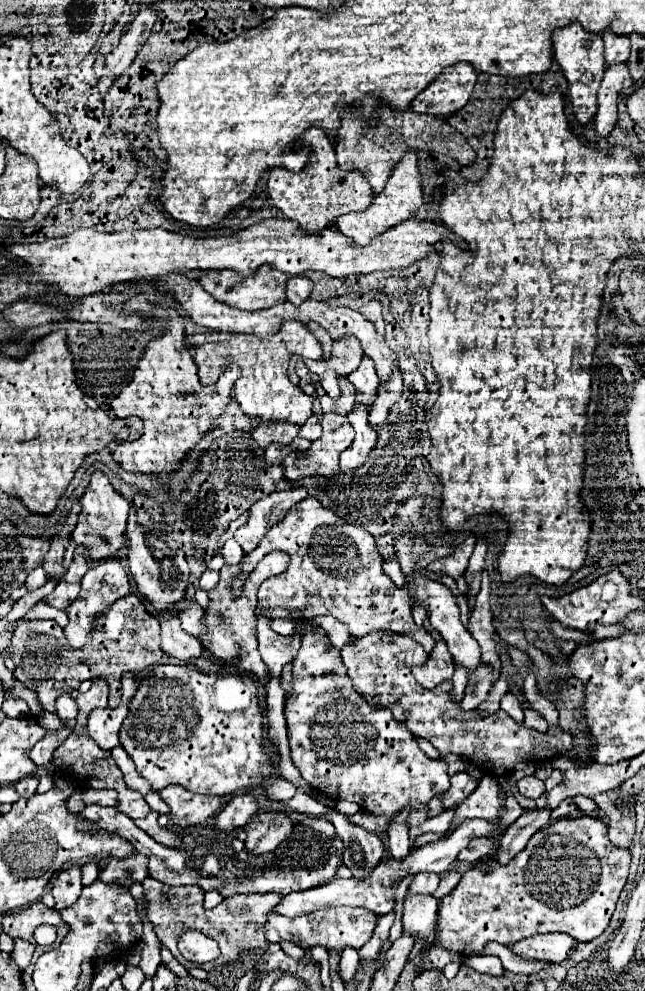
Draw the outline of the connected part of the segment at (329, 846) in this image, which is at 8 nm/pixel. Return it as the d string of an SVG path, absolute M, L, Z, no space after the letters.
M85 805L81 815L85 815L85 819L95 821L101 829L121 835L123 839L131 841L139 853L145 853L149 857L149 875L153 879L159 879L167 885L197 885L203 891L217 889L223 897L231 897L233 893L263 893L267 889L281 895L305 891L309 887L317 887L331 881L339 865L343 863L341 841L337 841L333 825L323 817L307 817L303 821L297 821L289 841L285 841L281 849L275 849L275 853L269 853L265 857L253 857L251 853L245 853L245 849L241 853L235 853L231 849L231 837L227 833L221 833L221 839L205 841L197 849L183 851L155 843L129 817L117 811L117 807Z

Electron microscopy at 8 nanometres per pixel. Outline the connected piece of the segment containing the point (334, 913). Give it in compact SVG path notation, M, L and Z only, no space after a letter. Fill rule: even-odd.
M363 907L319 909L315 913L307 913L307 915L293 917L293 919L283 917L277 911L269 911L267 923L265 923L265 937L269 941L273 941L273 943L281 943L281 941L293 941L293 937L297 935L305 949L321 945L329 953L341 955L345 947L353 947L353 949L363 947L369 941L369 937L373 935L375 923L377 923L377 915L373 911L369 911L369 909L363 909Z

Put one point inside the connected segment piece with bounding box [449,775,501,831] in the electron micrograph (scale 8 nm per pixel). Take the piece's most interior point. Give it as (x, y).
(483, 802)

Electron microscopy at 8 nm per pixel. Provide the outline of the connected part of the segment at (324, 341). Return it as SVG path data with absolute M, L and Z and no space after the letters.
M315 327L313 335L317 337L317 341L319 341L321 349L323 349L323 357L329 357L329 353L331 353L331 337L329 337L329 333L325 333L325 329L321 329L321 327Z

